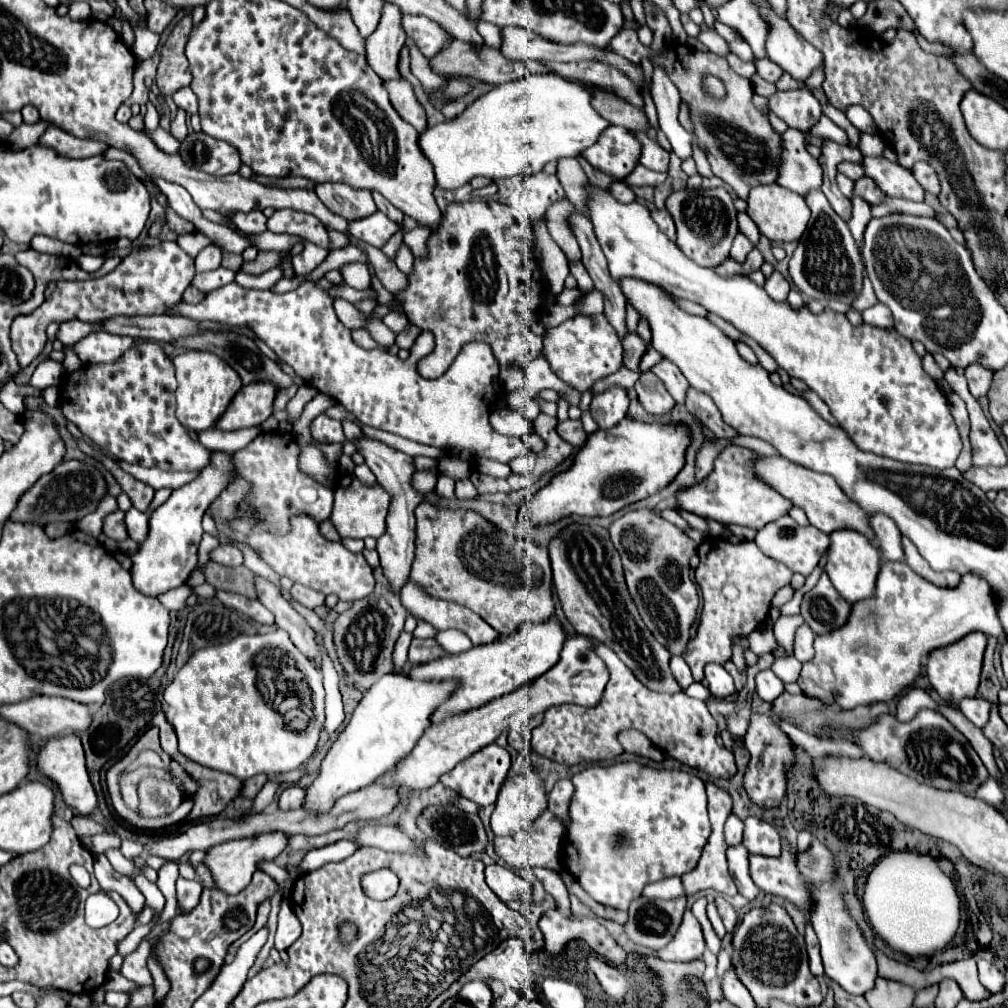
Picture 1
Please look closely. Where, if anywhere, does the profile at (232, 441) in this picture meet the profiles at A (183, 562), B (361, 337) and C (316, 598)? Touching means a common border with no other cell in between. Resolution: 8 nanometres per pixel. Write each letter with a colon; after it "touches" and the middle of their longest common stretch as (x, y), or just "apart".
A: touches (223, 451)
B: apart
C: apart

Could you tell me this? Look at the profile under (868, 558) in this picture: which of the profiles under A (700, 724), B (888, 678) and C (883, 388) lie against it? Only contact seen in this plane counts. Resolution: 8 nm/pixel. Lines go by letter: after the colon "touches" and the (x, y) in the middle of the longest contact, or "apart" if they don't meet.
A: apart
B: touches (874, 587)
C: apart

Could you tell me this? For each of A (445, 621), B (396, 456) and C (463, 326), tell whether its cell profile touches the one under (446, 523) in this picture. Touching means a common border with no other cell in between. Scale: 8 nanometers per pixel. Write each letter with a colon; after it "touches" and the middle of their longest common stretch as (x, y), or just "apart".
A: touches (456, 603)
B: touches (414, 539)
C: apart

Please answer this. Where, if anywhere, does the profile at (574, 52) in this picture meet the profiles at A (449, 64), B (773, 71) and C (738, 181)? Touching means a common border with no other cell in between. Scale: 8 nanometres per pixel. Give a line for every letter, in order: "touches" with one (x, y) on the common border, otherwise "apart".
A: touches (519, 60)
B: apart
C: touches (622, 56)

